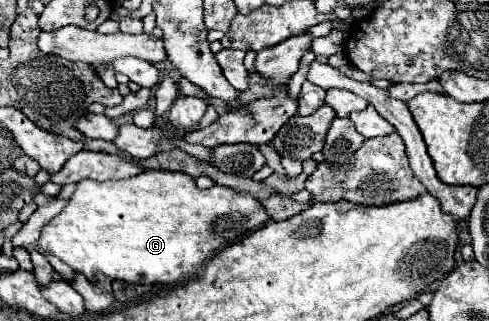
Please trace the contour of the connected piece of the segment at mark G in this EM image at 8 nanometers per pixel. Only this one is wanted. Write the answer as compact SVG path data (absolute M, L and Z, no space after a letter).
M146 170L138 176L126 180L80 180L76 192L68 200L68 206L44 226L38 246L50 254L64 260L72 270L82 272L90 280L96 272L112 280L124 280L132 284L176 284L184 282L202 268L212 256L222 248L238 242L242 236L248 236L270 216L264 206L246 192L236 192L226 186L212 186L200 190L196 180L182 172L164 172L164 170Z

